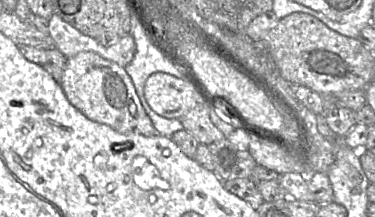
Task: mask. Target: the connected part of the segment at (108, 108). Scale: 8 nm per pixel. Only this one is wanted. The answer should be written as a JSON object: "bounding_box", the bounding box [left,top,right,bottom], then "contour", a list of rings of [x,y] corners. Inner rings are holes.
{"bounding_box":[60,52,156,136],"contour":[[[80,52],[67,58],[60,79],[68,101],[87,118],[122,133],[151,136],[156,130],[143,109],[131,78],[125,69],[94,52]]]}

